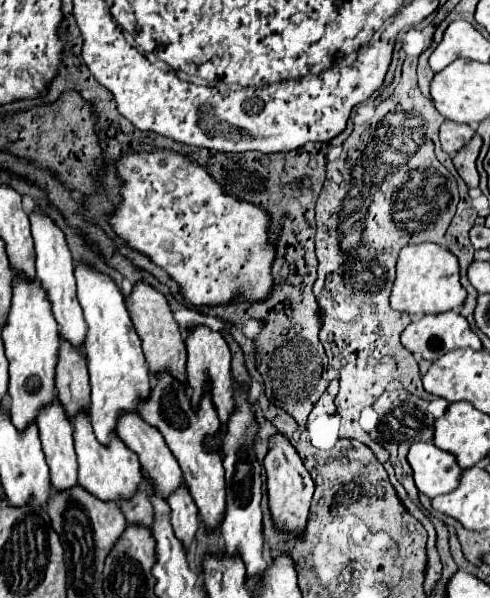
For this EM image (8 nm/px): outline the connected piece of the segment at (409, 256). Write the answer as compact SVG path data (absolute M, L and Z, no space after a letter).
M436 243L408 245L400 251L396 265L396 281L390 295L390 305L396 311L406 311L410 315L426 313L446 313L460 311L466 299L466 289L460 283L460 267L456 255L442 249Z

